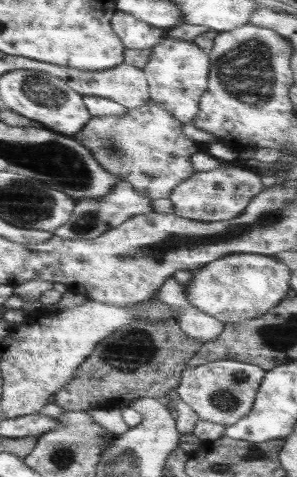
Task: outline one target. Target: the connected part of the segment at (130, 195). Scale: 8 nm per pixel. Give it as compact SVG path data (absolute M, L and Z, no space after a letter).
M119 180L112 186L112 190L109 193L110 195L106 193L105 197L100 197L99 199L76 201L74 213L69 217L70 221L64 223L62 227L58 227L54 231L54 235L64 238L68 237L68 239L94 239L94 237L102 235L105 231L122 225L132 216L154 212L154 209L152 209L152 201L154 200L140 195L138 190L132 187L132 184L128 181Z

